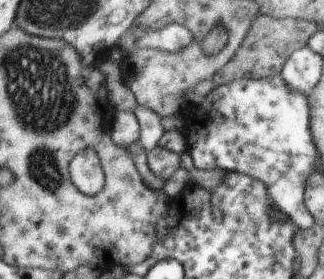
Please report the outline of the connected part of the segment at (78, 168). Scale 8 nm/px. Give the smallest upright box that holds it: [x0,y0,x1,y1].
[69,146,105,195]

